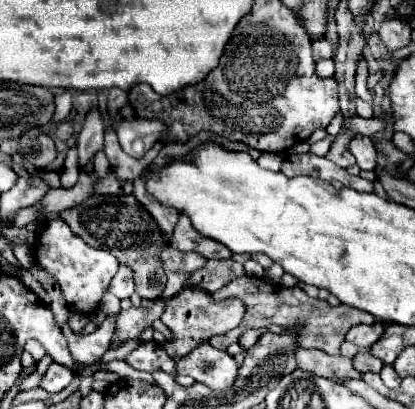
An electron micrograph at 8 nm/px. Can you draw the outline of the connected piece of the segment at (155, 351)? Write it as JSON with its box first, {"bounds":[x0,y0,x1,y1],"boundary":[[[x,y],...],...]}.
{"bounds":[125,341,177,377],"boundary":[[[151,341],[151,343],[145,343],[137,349],[133,349],[129,353],[129,357],[125,359],[131,367],[139,369],[139,371],[147,371],[147,373],[153,373],[157,369],[163,369],[165,373],[177,377],[177,371],[175,371],[175,361],[161,349],[159,343]]]}

